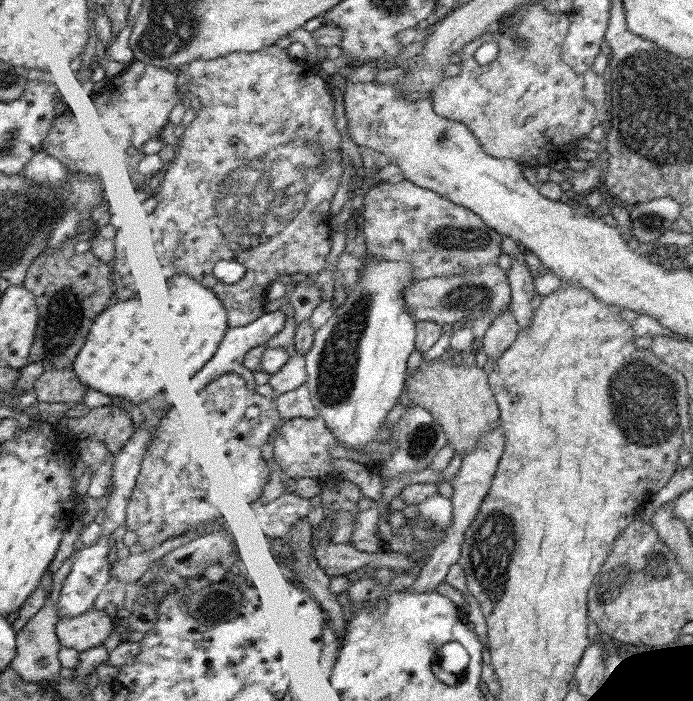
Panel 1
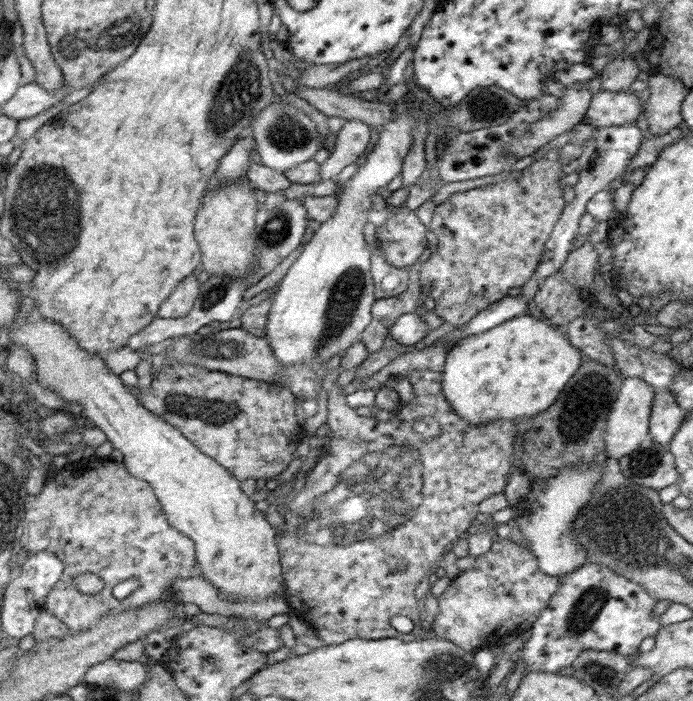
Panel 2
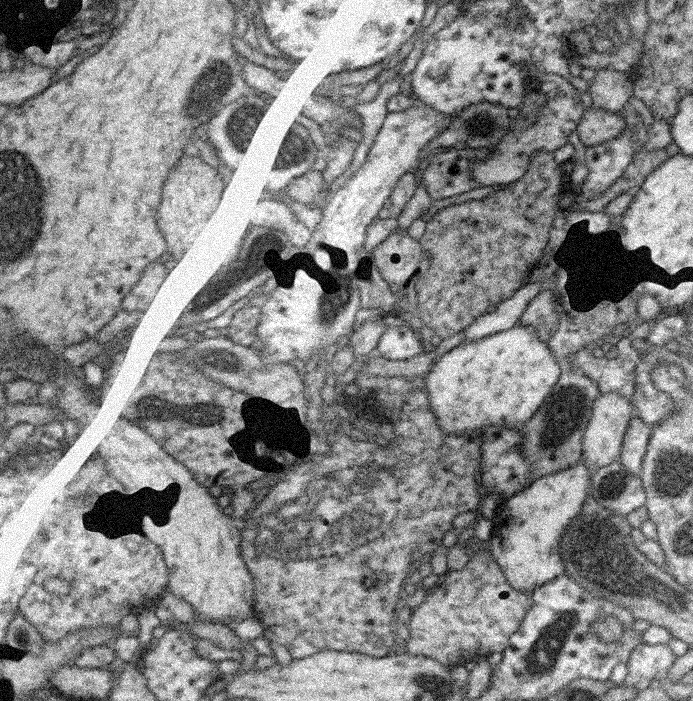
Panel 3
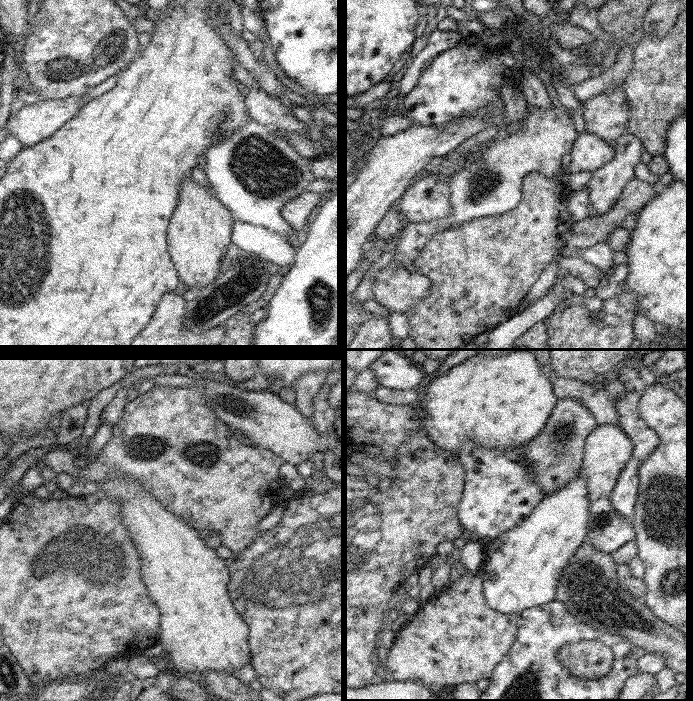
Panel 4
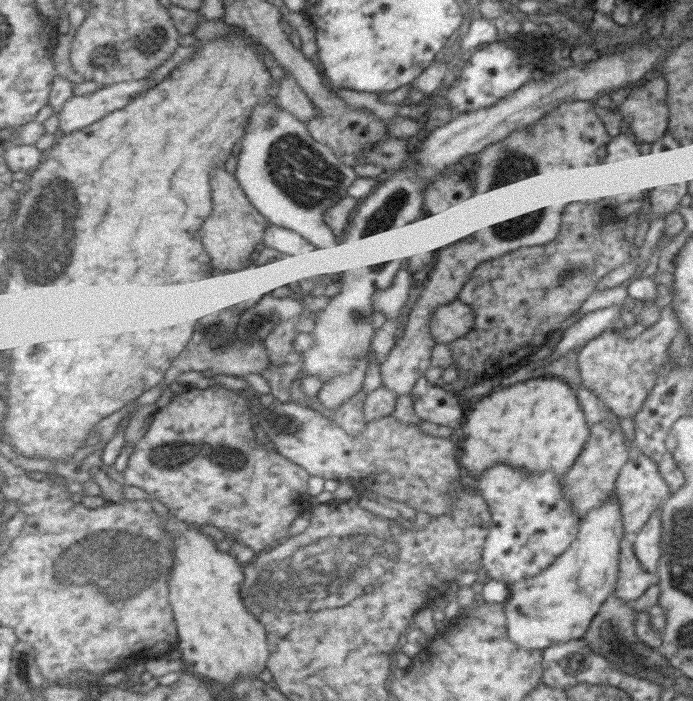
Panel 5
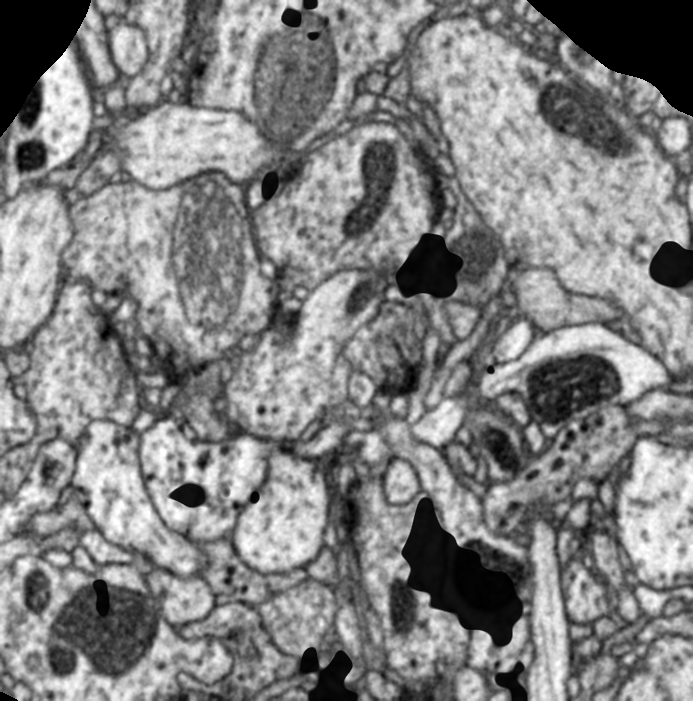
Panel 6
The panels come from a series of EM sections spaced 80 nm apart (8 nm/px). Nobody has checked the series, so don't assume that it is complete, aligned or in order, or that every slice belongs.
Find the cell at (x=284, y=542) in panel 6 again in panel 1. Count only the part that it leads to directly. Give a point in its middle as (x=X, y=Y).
(x=137, y=347)

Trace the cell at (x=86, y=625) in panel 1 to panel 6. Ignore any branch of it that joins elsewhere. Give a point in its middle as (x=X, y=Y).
(x=469, y=687)

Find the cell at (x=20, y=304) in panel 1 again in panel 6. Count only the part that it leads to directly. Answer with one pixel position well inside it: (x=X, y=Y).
(x=182, y=600)

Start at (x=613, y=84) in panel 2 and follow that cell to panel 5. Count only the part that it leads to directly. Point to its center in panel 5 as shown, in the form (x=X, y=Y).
(x=646, y=111)

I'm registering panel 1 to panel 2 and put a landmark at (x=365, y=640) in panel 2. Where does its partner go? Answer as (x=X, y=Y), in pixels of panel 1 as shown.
(x=239, y=52)

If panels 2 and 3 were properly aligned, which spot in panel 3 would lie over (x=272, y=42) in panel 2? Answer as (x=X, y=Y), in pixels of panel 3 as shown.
(x=245, y=40)

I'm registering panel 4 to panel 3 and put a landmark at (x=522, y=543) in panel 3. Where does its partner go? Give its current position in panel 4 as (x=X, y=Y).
(x=510, y=574)

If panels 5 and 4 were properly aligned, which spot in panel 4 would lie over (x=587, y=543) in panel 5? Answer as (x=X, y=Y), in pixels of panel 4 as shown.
(x=561, y=502)

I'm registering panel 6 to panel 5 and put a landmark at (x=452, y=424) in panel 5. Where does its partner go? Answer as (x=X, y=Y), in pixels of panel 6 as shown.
(x=313, y=440)

